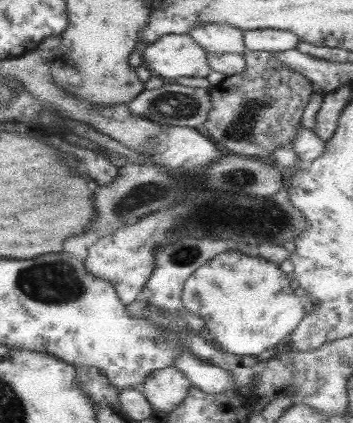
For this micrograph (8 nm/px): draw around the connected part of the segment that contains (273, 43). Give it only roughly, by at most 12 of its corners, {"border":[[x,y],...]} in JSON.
{"border":[[243,31],[245,51],[276,53],[300,39],[287,31]]}

